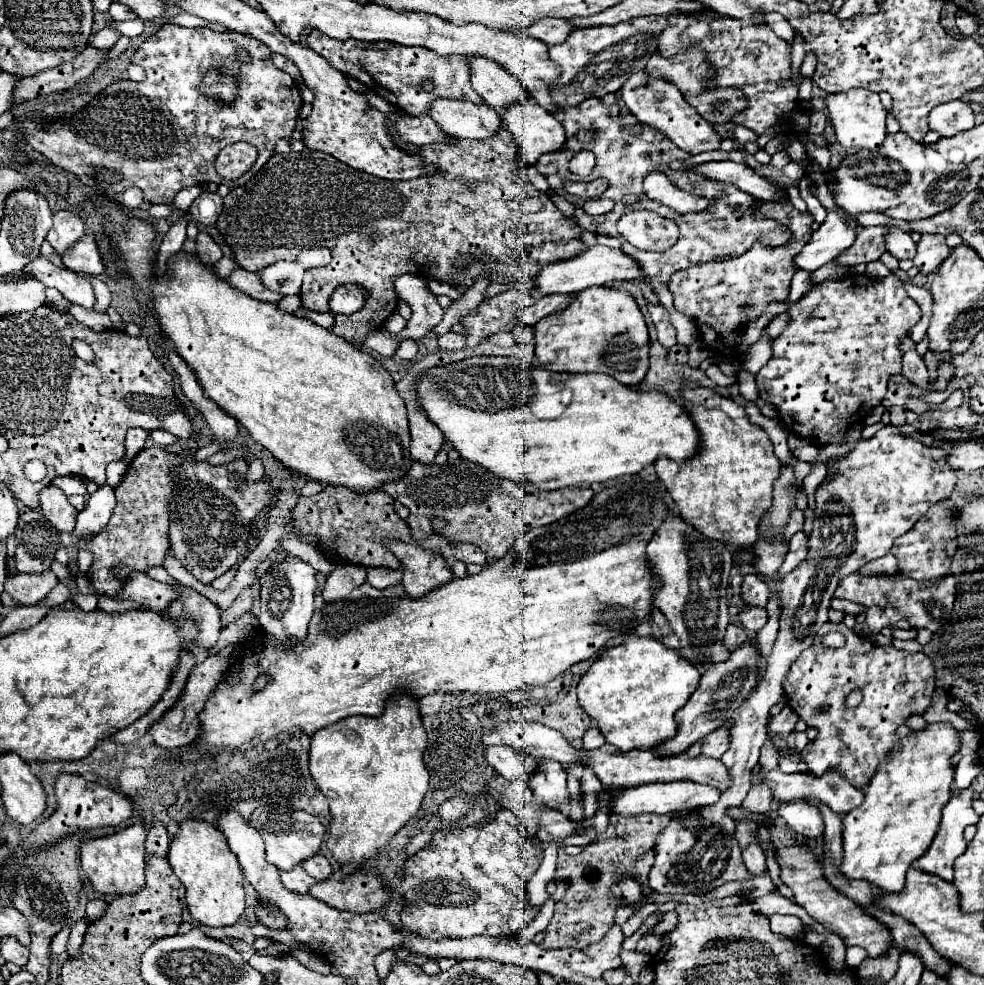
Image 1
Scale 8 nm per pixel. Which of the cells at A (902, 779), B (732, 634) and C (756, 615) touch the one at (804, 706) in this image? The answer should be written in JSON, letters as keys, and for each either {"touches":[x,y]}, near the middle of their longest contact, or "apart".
{"A":{"touches":[881,762]},"B":"apart","C":"apart"}

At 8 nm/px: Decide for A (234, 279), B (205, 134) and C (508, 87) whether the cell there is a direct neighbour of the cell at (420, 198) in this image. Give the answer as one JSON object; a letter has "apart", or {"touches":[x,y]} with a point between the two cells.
{"A":{"touches":[246,269]},"B":{"touches":[253,174]},"C":"apart"}

